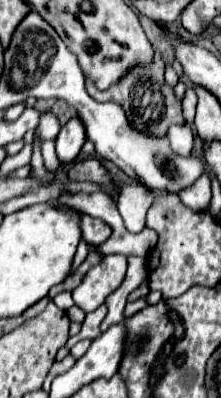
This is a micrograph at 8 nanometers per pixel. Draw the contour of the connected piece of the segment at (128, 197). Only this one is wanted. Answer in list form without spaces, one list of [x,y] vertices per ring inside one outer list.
[[[130,183],[120,185],[118,211],[130,233],[140,233],[144,229],[146,211],[150,209],[152,201],[154,201],[154,197],[152,197],[152,193],[148,193],[148,189],[144,189],[140,185],[130,185]]]

